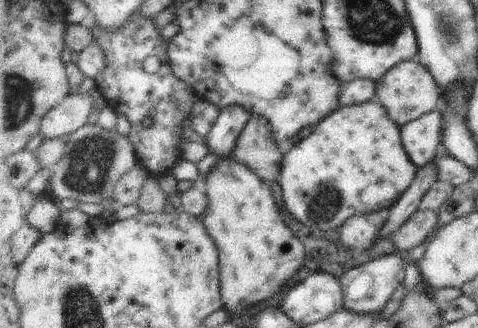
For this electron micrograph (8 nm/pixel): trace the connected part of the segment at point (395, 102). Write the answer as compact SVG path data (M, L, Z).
M411 59L398 64L391 72L387 72L379 80L378 88L377 99L385 105L385 108L388 108L389 116L402 127L415 122L415 120L419 120L419 118L426 114L431 114L431 112L440 109L443 99L436 76L420 59Z

